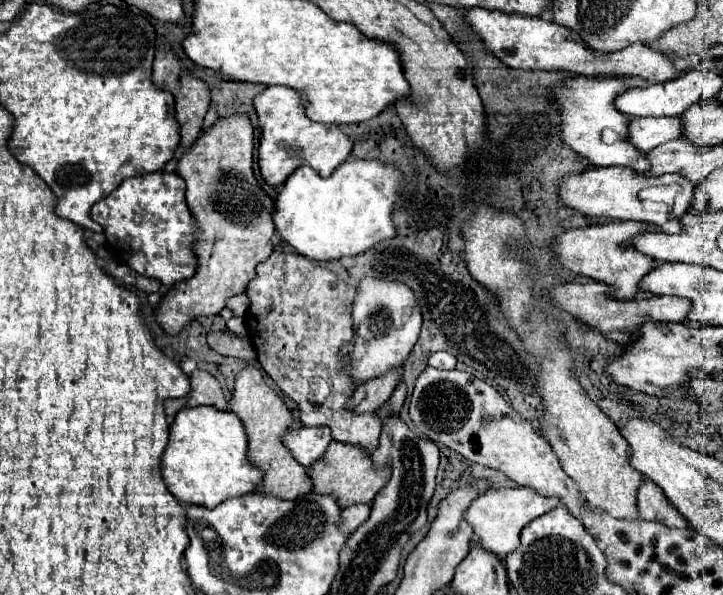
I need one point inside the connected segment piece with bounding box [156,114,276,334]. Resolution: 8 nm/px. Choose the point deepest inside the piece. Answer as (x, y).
(235, 215)

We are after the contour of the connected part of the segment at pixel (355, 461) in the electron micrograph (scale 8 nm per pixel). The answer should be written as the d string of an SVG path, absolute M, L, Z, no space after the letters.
M336 440L330 442L322 462L312 466L308 472L314 482L314 492L336 496L342 508L346 508L348 504L372 502L374 496L384 488L384 482L390 480L390 466L388 464L382 468L376 468L368 450L364 450L362 446L356 446L356 444L342 444Z

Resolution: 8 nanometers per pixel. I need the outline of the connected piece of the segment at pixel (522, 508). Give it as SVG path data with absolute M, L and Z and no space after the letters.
M498 488L480 494L464 512L464 520L474 528L472 544L504 560L510 552L520 548L520 530L534 518L558 506L556 498L544 498L530 488Z

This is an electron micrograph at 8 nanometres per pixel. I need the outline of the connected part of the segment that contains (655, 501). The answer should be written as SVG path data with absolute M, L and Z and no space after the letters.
M644 480L638 488L638 514L640 518L662 522L670 528L688 526L688 520L668 502L662 488L652 480Z

